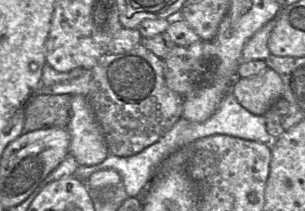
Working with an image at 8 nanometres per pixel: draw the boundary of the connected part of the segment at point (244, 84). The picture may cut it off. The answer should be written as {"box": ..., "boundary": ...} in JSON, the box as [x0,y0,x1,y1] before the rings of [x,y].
{"box":[231,67,282,116],"boundary":[[[268,67],[254,76],[237,77],[231,88],[238,103],[259,116],[263,116],[282,97],[282,91],[280,76]]]}

